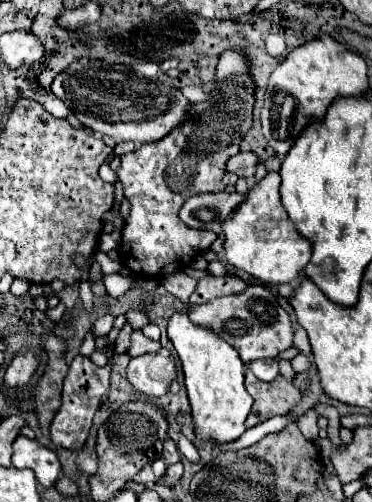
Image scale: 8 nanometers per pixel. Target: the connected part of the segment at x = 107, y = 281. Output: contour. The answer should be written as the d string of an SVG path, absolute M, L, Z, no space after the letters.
M119 274L105 275L103 280L107 293L113 298L124 295L127 291L135 289L140 284L139 280L137 282L135 279L122 277Z

